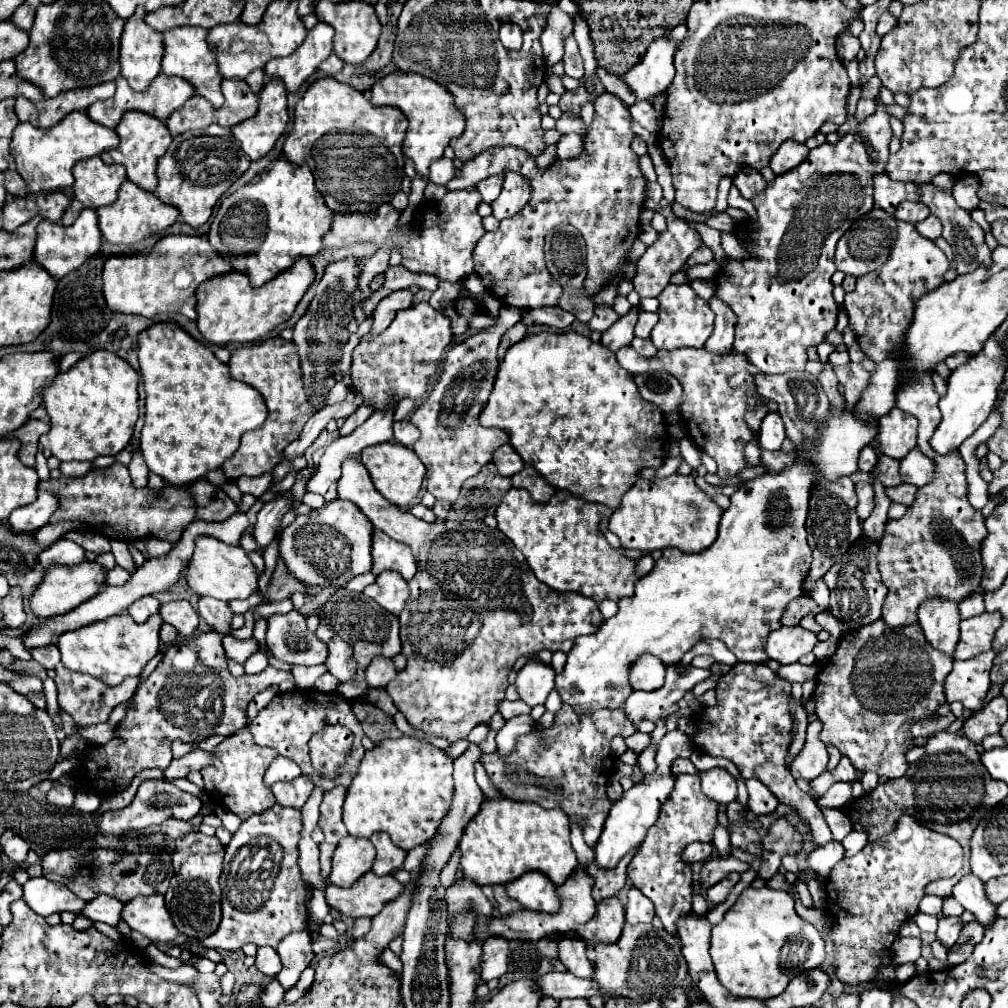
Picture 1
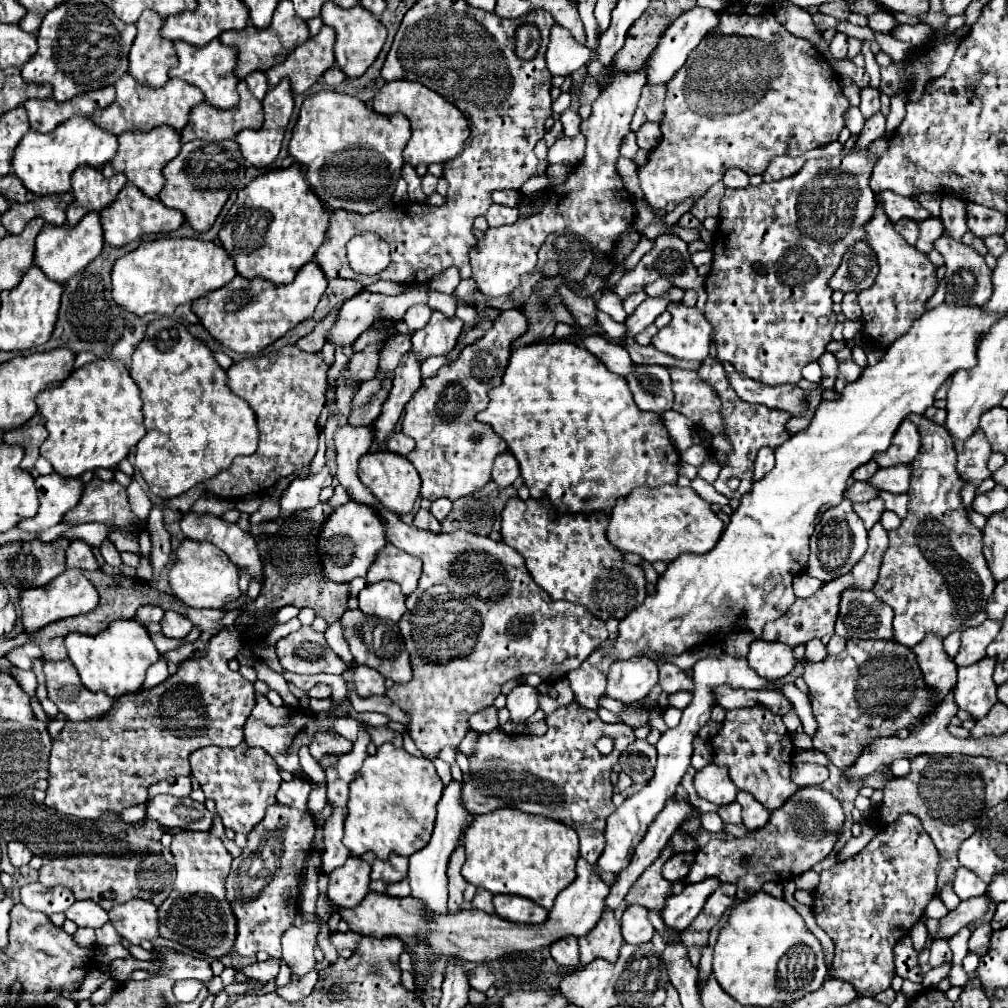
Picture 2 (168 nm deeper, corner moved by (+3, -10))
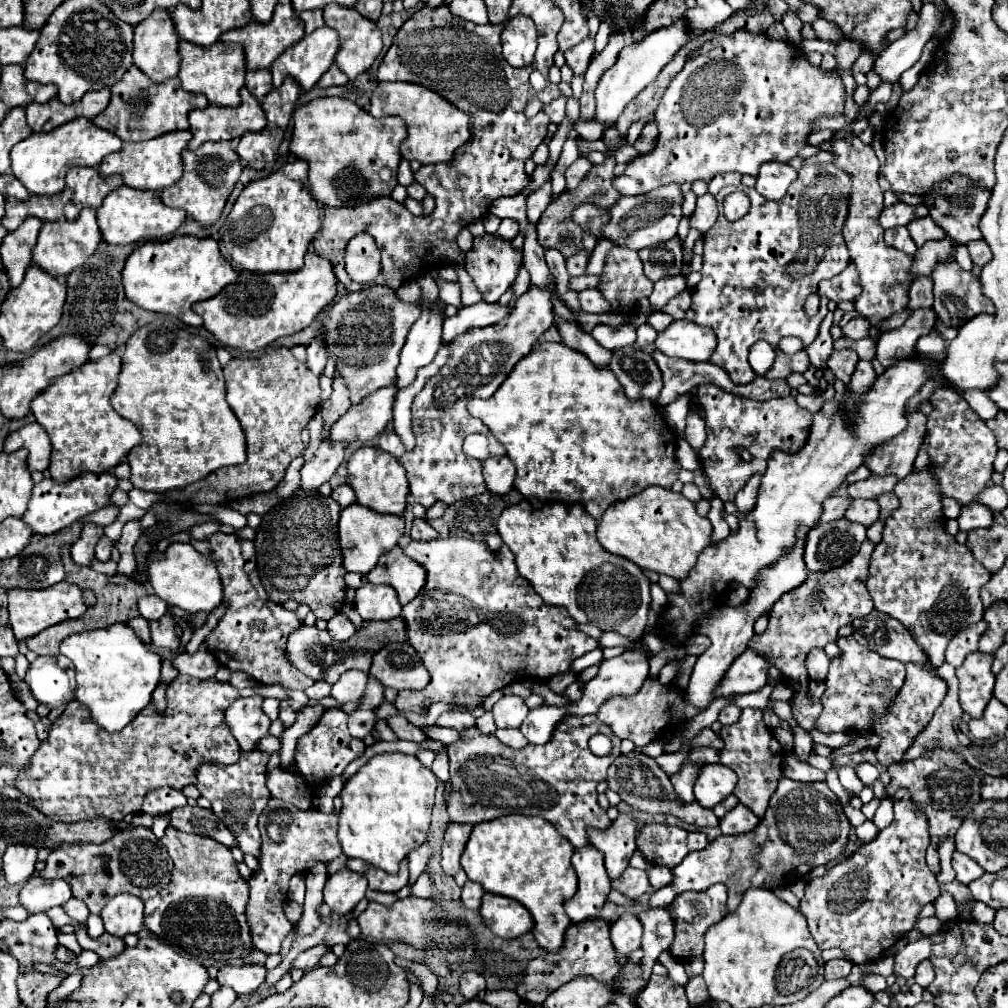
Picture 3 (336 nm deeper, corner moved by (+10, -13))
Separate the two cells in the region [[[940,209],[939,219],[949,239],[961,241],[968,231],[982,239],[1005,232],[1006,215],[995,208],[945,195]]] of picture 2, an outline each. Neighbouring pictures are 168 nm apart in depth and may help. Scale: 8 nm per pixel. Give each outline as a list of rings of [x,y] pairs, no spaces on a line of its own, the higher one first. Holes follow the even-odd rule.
[[[942,196],[939,219],[942,222],[944,235],[949,236],[949,239],[961,241],[961,237],[968,232],[965,204],[966,200],[956,196]]]
[[[966,200],[965,213],[966,228],[974,236],[984,239],[991,235],[1002,235],[1005,232],[1004,212]]]

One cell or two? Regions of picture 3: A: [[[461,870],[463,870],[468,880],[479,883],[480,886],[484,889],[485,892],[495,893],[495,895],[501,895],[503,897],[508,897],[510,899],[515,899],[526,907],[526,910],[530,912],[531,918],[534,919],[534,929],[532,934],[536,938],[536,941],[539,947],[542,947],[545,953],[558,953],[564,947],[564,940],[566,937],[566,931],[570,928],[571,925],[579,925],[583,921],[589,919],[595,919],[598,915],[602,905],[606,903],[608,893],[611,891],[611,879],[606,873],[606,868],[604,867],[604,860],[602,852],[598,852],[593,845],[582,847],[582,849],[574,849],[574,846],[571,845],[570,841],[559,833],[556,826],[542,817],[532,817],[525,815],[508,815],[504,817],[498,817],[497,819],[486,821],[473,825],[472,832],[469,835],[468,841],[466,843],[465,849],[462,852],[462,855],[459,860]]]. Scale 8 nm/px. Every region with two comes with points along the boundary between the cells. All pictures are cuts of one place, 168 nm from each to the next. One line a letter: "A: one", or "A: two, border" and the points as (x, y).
A: two, border (575, 849), (570, 863), (576, 873), (577, 887), (575, 893), (562, 905), (571, 924)

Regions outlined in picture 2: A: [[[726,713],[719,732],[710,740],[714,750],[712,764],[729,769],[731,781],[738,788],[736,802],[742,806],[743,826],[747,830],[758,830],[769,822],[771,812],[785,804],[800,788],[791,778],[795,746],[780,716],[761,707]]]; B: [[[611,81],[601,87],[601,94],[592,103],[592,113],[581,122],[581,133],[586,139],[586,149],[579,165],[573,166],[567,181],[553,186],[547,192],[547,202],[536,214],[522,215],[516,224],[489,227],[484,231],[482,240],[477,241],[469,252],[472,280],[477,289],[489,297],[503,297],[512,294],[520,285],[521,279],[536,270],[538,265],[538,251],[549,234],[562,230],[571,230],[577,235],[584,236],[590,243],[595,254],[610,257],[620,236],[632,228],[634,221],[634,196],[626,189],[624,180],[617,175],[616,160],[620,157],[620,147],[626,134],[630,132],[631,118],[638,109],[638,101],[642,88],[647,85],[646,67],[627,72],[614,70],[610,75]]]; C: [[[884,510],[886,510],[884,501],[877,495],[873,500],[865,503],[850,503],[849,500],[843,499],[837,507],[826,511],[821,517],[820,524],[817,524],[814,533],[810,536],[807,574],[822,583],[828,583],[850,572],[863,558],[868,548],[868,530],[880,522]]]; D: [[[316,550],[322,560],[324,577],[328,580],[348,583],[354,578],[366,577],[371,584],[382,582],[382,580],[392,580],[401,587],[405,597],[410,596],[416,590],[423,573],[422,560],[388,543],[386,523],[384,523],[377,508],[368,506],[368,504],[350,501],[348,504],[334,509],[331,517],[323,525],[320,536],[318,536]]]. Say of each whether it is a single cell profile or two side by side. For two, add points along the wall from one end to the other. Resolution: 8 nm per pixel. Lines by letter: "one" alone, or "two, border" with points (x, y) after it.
A: two, border (738, 791), (748, 791), (771, 811)
B: one
C: two, border (852, 503), (852, 509), (867, 531)
D: two, border (388, 543), (377, 553), (375, 559), (368, 567), (366, 577)

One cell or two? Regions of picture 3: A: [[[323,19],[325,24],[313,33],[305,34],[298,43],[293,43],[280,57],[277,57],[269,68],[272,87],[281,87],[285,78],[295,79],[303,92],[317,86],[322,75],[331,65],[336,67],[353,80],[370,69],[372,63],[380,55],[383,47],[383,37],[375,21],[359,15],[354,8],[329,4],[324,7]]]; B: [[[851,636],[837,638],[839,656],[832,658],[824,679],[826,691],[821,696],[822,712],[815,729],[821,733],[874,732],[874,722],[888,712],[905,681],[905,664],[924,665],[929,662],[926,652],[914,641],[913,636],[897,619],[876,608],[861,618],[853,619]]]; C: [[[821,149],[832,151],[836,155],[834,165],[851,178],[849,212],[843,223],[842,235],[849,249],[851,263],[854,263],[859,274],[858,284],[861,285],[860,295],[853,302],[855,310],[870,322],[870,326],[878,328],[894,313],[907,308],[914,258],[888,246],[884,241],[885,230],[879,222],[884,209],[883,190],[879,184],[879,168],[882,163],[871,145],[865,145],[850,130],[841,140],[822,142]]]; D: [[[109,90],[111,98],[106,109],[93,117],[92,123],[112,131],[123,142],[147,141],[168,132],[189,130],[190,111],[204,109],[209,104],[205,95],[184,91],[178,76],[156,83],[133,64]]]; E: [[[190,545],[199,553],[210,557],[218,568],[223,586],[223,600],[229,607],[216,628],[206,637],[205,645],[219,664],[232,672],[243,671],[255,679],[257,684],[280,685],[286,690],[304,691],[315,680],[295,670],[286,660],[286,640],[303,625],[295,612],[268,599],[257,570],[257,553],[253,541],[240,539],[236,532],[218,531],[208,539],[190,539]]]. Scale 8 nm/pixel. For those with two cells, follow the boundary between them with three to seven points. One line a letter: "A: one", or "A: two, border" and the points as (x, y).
A: two, border (324, 24), (331, 27), (337, 33), (338, 48), (333, 59), (334, 63)
B: two, border (851, 635), (862, 645), (875, 650), (883, 657), (894, 658), (904, 664)
C: one
D: one
E: one

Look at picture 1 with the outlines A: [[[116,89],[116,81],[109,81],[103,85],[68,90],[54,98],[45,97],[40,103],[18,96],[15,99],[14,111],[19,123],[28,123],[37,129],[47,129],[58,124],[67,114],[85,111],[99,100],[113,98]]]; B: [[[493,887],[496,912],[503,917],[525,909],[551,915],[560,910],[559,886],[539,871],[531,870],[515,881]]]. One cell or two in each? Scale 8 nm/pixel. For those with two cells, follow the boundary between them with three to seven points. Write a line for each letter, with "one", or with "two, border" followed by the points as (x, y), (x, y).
A: one
B: two, border (505, 885), (505, 891), (517, 900), (524, 909)

